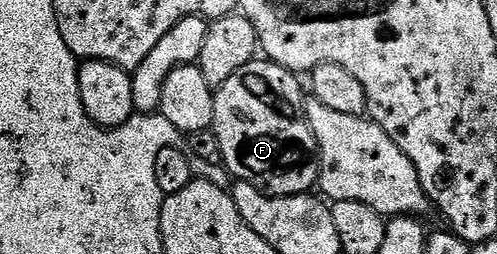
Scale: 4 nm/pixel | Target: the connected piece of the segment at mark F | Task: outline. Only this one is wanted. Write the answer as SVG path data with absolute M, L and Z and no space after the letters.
M256 57L248 65L244 65L244 69L236 69L236 73L232 73L232 77L228 77L228 81L224 81L224 85L217 87L214 92L214 125L212 129L220 141L222 162L235 180L251 183L252 186L260 189L265 195L304 195L313 192L318 181L318 142L309 123L304 118L304 98L302 99L304 83L303 80L301 83L298 79L301 78L295 72L284 69L279 63L272 63L265 57Z

